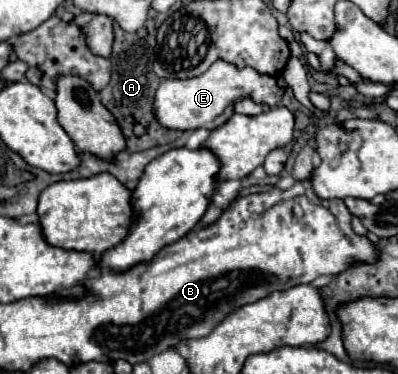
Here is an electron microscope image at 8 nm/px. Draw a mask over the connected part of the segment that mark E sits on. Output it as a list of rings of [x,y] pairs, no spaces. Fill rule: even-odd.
[[[217,60],[205,74],[187,80],[161,80],[155,98],[153,112],[157,122],[169,130],[215,130],[227,122],[233,114],[233,104],[241,98],[251,98],[255,102],[277,106],[281,102],[283,88],[277,86],[273,76],[257,74],[253,68],[237,68],[229,62]]]

